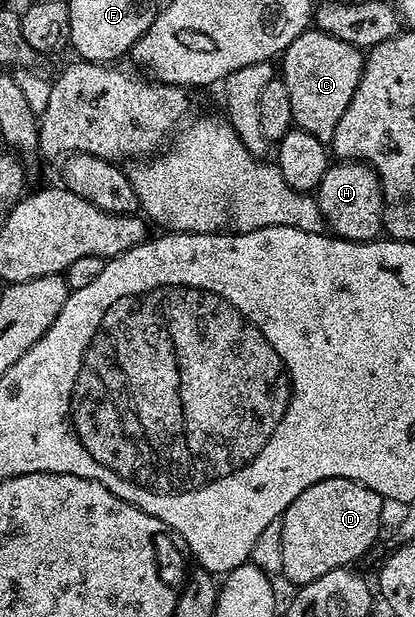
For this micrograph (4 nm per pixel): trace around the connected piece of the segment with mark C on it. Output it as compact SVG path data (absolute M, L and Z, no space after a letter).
M308 30L293 38L293 42L289 42L281 57L281 79L285 82L285 90L289 90L289 106L293 106L294 127L305 130L305 134L313 134L317 142L330 145L333 134L337 134L337 122L341 122L341 114L345 114L345 106L349 106L353 90L357 90L357 82L361 82L364 59L364 53L360 49L349 46L349 42L341 42L341 38L333 38L333 34Z

